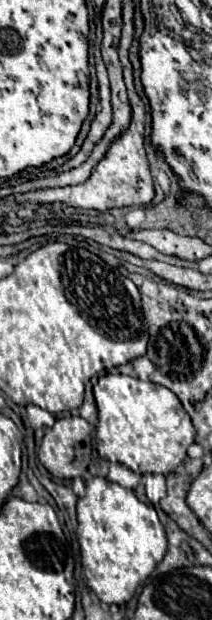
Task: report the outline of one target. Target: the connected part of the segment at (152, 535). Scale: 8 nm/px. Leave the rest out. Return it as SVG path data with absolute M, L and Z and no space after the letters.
M93 476L85 482L85 496L77 502L77 538L89 588L105 604L125 604L137 586L155 570L167 552L163 524L153 506L137 500L133 490Z

